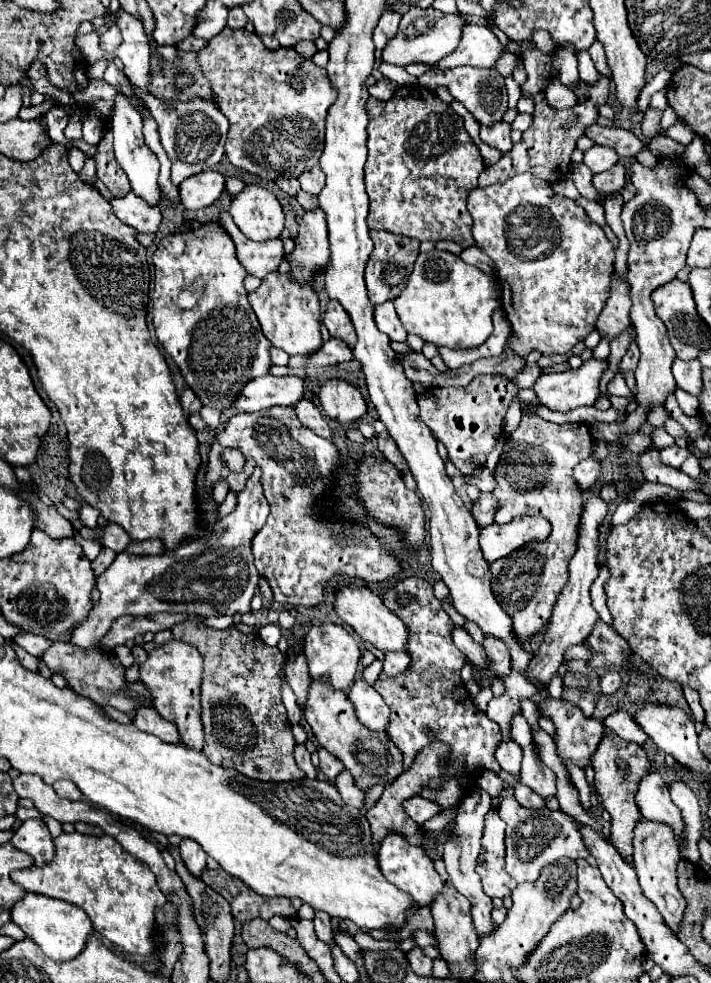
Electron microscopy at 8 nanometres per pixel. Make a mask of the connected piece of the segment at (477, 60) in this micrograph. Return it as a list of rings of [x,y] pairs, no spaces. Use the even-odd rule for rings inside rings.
[[[468,24],[462,32],[460,46],[456,52],[438,62],[442,70],[456,66],[476,66],[476,68],[494,68],[498,58],[504,54],[500,40],[492,34],[492,30],[476,24]]]

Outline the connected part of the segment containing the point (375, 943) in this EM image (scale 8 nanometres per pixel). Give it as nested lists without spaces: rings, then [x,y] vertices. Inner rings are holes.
[[[358,932],[354,936],[354,940],[364,948],[364,950],[394,950],[398,948],[400,940],[374,940],[370,934],[366,932]]]

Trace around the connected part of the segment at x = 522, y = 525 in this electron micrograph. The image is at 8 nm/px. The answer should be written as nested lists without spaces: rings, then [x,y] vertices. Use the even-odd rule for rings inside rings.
[[[542,516],[514,518],[508,524],[490,524],[480,530],[480,550],[492,564],[508,556],[530,540],[544,540],[550,534],[550,522]]]

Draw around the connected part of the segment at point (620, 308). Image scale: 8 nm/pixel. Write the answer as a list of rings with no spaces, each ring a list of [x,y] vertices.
[[[612,274],[608,294],[608,302],[596,322],[596,330],[602,334],[602,338],[614,338],[630,324],[630,284],[624,278],[614,278]]]

